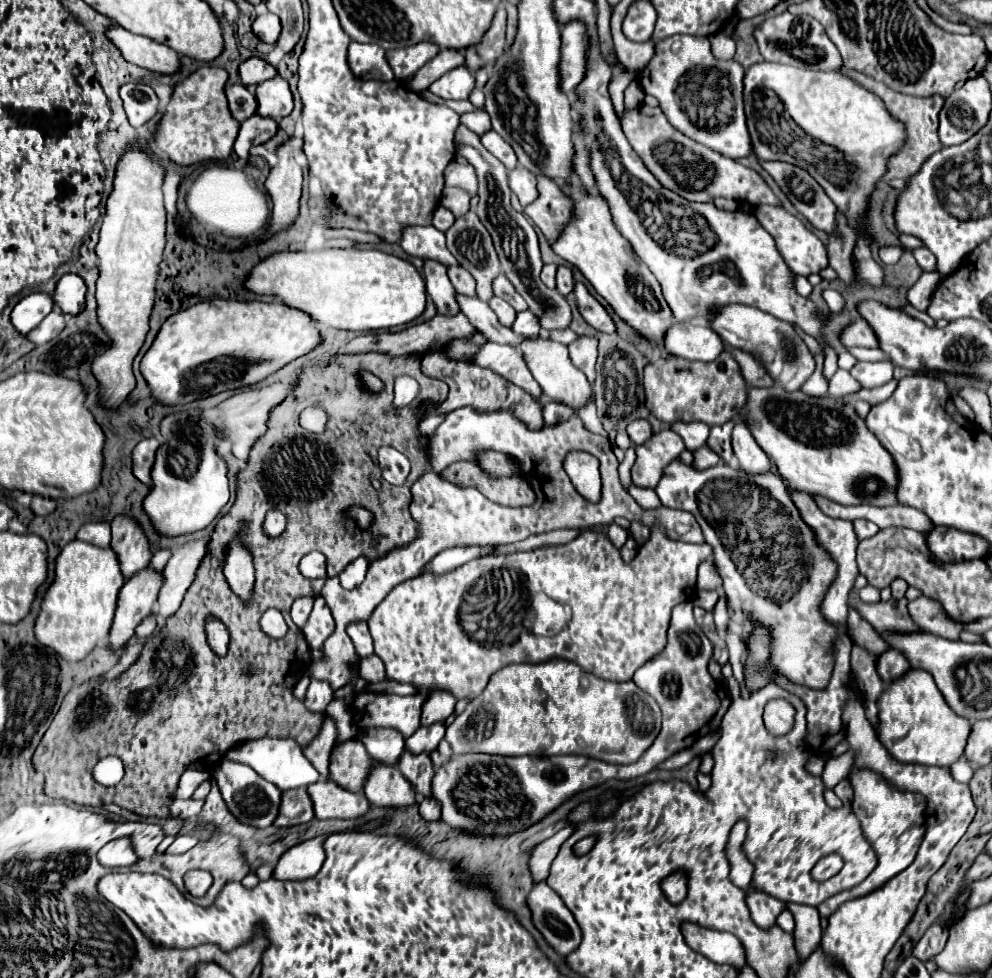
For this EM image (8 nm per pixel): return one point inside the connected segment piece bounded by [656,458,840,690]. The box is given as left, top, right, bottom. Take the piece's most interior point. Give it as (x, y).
(773, 573)

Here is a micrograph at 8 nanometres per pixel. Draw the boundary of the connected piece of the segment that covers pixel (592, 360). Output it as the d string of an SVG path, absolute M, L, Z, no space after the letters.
M578 336L570 346L570 358L572 362L576 364L576 368L580 368L590 382L594 382L596 378L596 372L594 372L594 364L596 364L596 348L598 348L598 342L596 338L588 338L588 336Z

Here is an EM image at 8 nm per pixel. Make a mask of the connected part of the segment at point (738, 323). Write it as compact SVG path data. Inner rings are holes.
M726 304L726 306L712 306L712 318L710 328L732 348L748 350L752 356L764 362L766 370L774 376L776 384L780 384L786 392L798 390L810 374L816 370L814 356L810 354L808 346L802 342L802 338L794 332L794 328L774 318L772 314L766 314L754 306L746 304Z

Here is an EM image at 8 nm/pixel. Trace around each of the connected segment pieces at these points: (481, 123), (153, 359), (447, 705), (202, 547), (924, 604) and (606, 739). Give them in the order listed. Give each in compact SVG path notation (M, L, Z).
M474 110L474 112L462 114L460 116L460 122L464 126L468 126L476 134L484 134L490 128L490 116L484 110Z
M210 300L180 310L162 324L156 340L140 362L140 372L148 382L152 396L160 404L186 406L210 394L210 388L214 388L214 394L220 394L222 390L252 386L286 366L290 360L308 354L316 344L320 344L320 334L314 328L312 318L304 316L302 312L294 312L286 304Z
M432 690L422 704L421 726L431 726L446 720L455 710L457 700L446 690Z
M208 538L194 540L172 554L172 558L162 570L162 588L158 592L158 600L152 608L152 614L168 618L172 616L172 612L176 612L188 586L192 584L192 576L196 574L196 568L206 552L206 544Z
M920 596L912 602L908 602L908 610L912 620L928 634L936 634L942 638L950 638L956 640L958 634L962 632L962 624L952 620L944 608L940 606L940 602L928 598L928 596Z
M550 658L538 664L510 664L492 674L480 696L470 700L466 710L446 728L446 740L454 754L484 752L496 756L552 756L552 754L582 754L610 764L636 762L656 740L660 732L660 708L656 700L642 692L632 680L608 682L582 670L576 662Z

